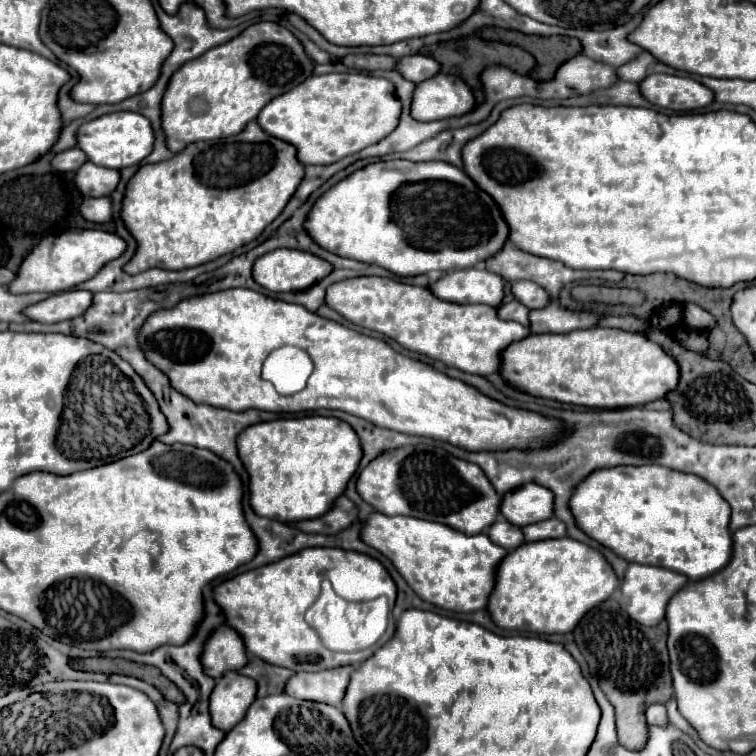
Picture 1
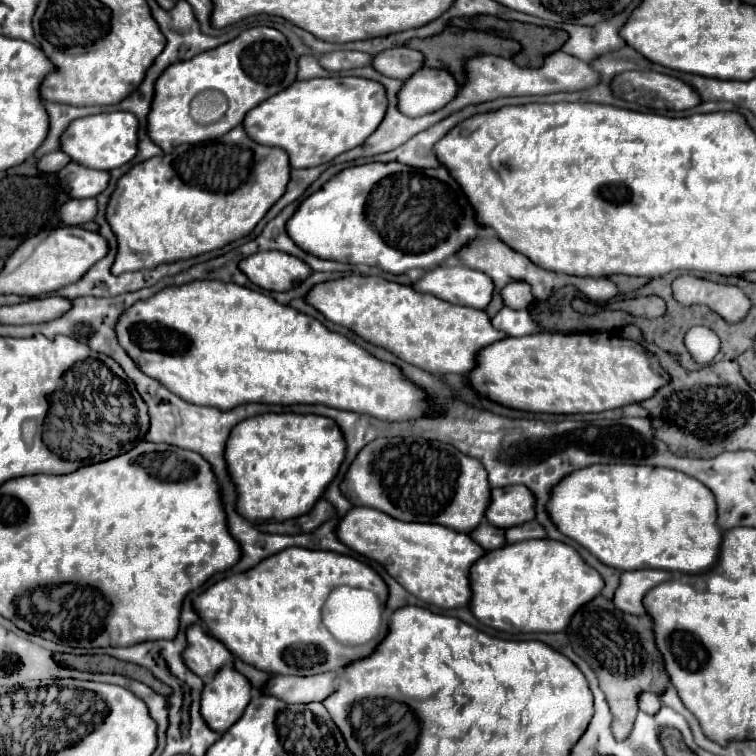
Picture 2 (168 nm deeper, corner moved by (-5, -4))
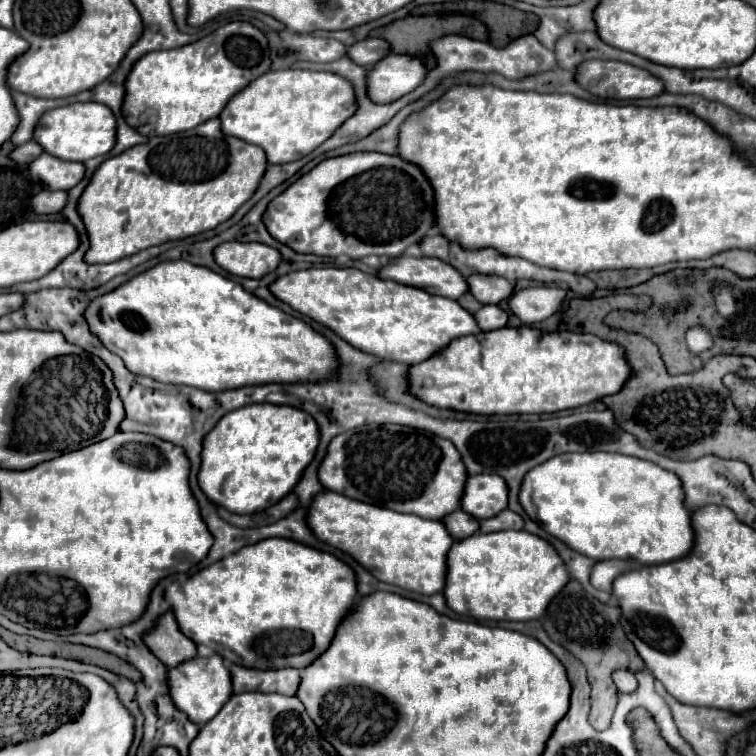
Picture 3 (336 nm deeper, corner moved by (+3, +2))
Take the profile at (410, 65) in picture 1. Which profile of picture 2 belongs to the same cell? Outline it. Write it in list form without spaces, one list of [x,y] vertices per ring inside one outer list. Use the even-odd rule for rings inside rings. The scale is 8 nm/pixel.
[[[397,46],[373,56],[371,66],[383,76],[407,80],[407,76],[423,66],[423,54],[405,46]]]

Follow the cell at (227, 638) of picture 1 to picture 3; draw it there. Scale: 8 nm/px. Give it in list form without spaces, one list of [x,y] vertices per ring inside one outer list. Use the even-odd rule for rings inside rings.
[[[173,612],[159,618],[157,626],[145,636],[145,644],[165,666],[171,668],[197,656],[197,644],[179,630]]]

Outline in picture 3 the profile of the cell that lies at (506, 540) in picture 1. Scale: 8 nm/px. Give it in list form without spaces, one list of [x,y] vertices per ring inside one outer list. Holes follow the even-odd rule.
[[[455,510],[447,518],[443,518],[443,522],[455,540],[465,540],[479,532],[479,520],[463,510]]]

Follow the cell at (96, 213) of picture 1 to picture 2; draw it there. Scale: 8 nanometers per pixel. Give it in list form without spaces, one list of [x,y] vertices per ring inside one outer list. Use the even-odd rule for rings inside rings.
[[[83,198],[83,200],[67,200],[65,204],[59,206],[57,210],[59,220],[67,226],[79,226],[85,222],[91,222],[97,214],[97,202],[93,198]]]

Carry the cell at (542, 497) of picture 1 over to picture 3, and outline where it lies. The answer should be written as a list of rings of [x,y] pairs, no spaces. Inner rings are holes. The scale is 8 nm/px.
[[[497,474],[469,476],[461,508],[479,520],[493,518],[507,508],[507,484]]]

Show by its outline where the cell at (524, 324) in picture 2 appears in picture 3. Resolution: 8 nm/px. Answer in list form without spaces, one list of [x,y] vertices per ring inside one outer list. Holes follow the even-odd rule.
[[[483,306],[475,314],[475,320],[483,332],[489,332],[489,330],[497,330],[497,328],[507,326],[507,312],[501,310],[499,306]]]

